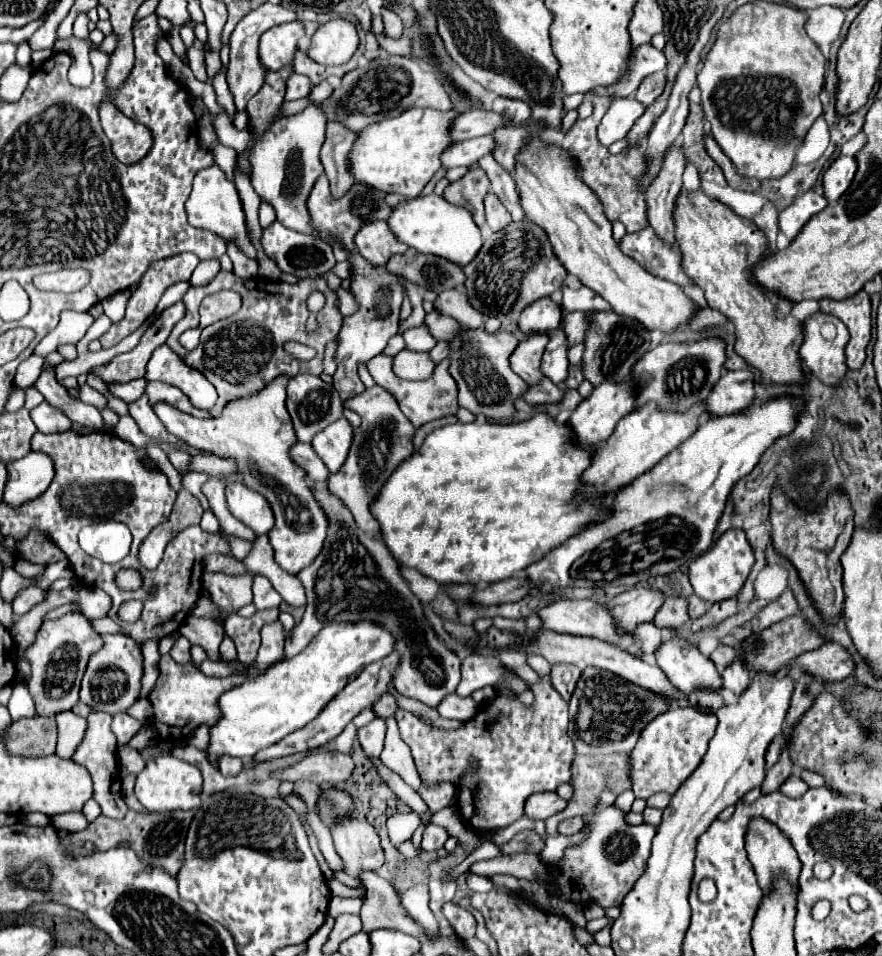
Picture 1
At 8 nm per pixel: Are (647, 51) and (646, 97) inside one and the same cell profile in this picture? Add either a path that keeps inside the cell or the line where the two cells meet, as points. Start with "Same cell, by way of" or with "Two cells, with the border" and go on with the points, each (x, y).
Two cells, with the border (634, 95), (636, 89), (639, 87), (639, 84), (647, 76), (650, 76), (651, 74), (660, 71), (666, 71)

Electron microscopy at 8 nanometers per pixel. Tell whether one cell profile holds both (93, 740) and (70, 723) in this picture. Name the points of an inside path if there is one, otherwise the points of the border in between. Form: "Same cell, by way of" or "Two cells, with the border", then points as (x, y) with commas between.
Two cells, with the border (71, 758), (74, 749), (81, 743), (81, 740), (85, 735), (87, 729), (86, 718)

